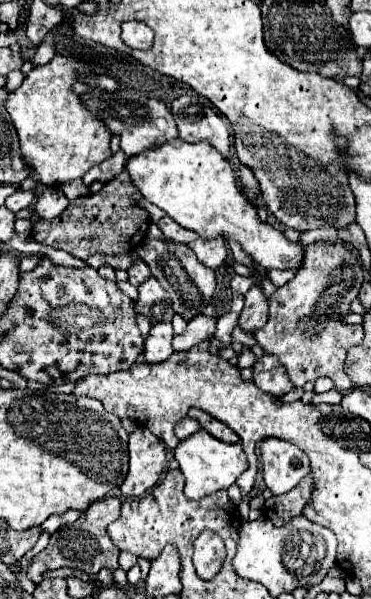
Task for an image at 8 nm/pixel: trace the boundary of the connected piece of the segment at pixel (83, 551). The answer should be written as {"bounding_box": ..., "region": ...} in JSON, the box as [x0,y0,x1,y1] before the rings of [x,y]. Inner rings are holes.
{"bounding_box":[26,497,120,583],"region":[[[110,497],[110,499],[102,499],[102,501],[92,503],[88,507],[86,515],[82,515],[72,525],[64,525],[62,529],[52,533],[48,547],[42,553],[32,557],[32,561],[30,561],[28,569],[26,569],[28,579],[38,583],[44,571],[60,569],[60,567],[76,567],[76,569],[82,569],[82,571],[90,573],[92,577],[96,577],[102,567],[108,567],[108,569],[114,571],[118,567],[118,553],[120,551],[112,545],[112,541],[110,541],[110,537],[106,533],[106,527],[116,517],[120,517],[120,499],[118,497]]]}

